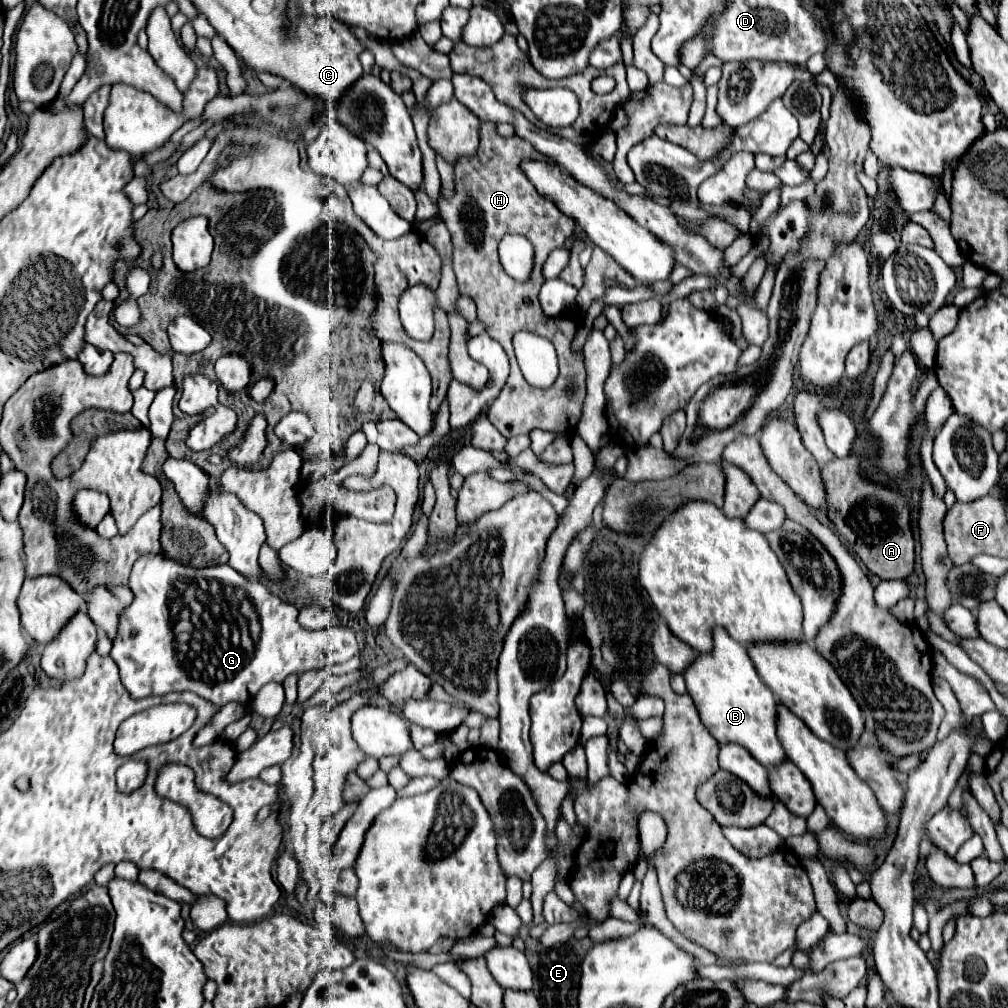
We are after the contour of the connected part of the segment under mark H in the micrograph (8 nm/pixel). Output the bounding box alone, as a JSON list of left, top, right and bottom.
[438,123,576,303]

